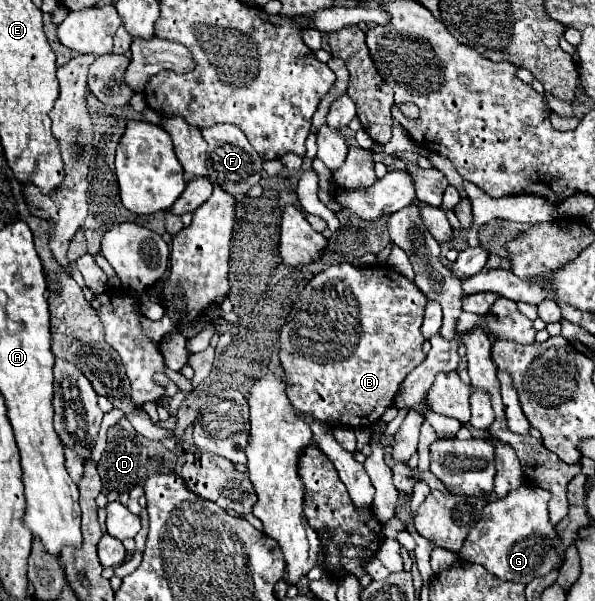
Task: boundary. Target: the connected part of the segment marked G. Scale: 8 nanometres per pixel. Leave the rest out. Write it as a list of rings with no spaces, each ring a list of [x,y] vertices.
[[[522,486],[510,492],[506,498],[490,500],[484,506],[478,524],[470,528],[458,552],[460,558],[484,566],[490,574],[506,582],[528,584],[538,576],[546,576],[560,564],[554,550],[554,546],[560,544],[560,538],[548,520],[548,500],[550,492],[538,486]]]

